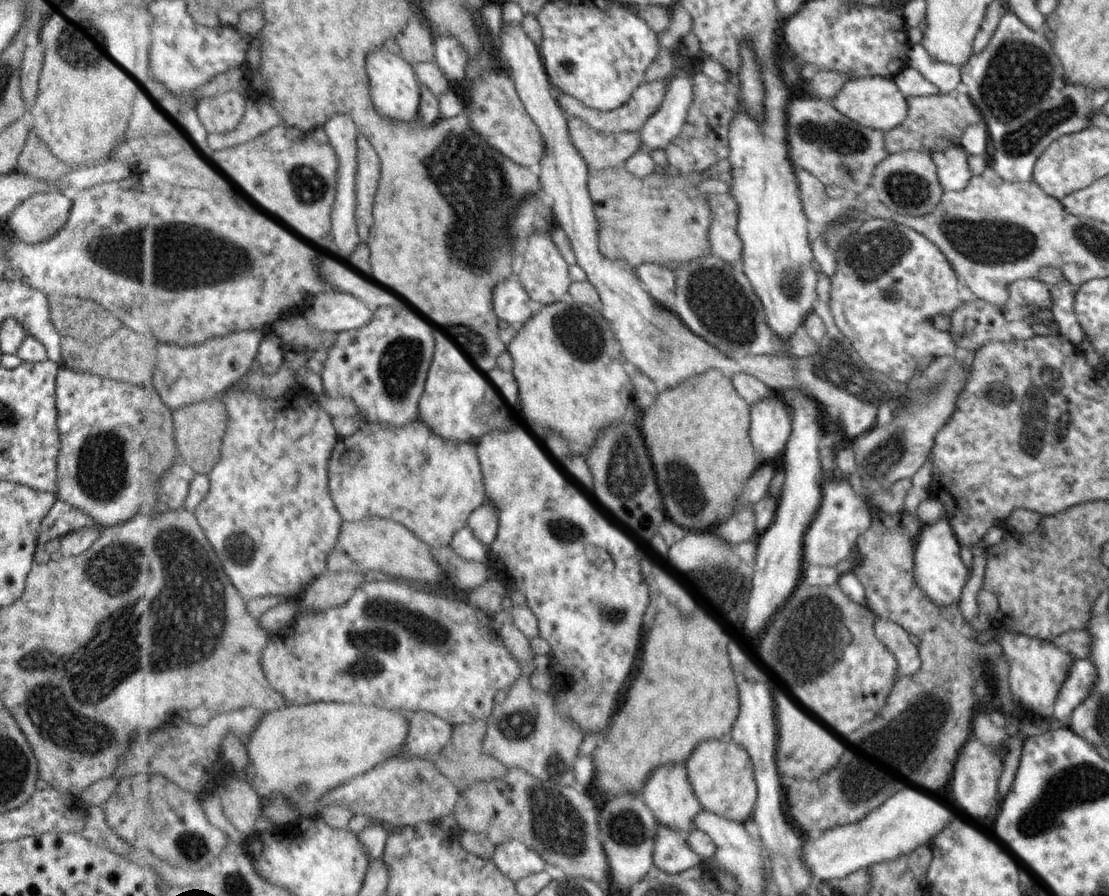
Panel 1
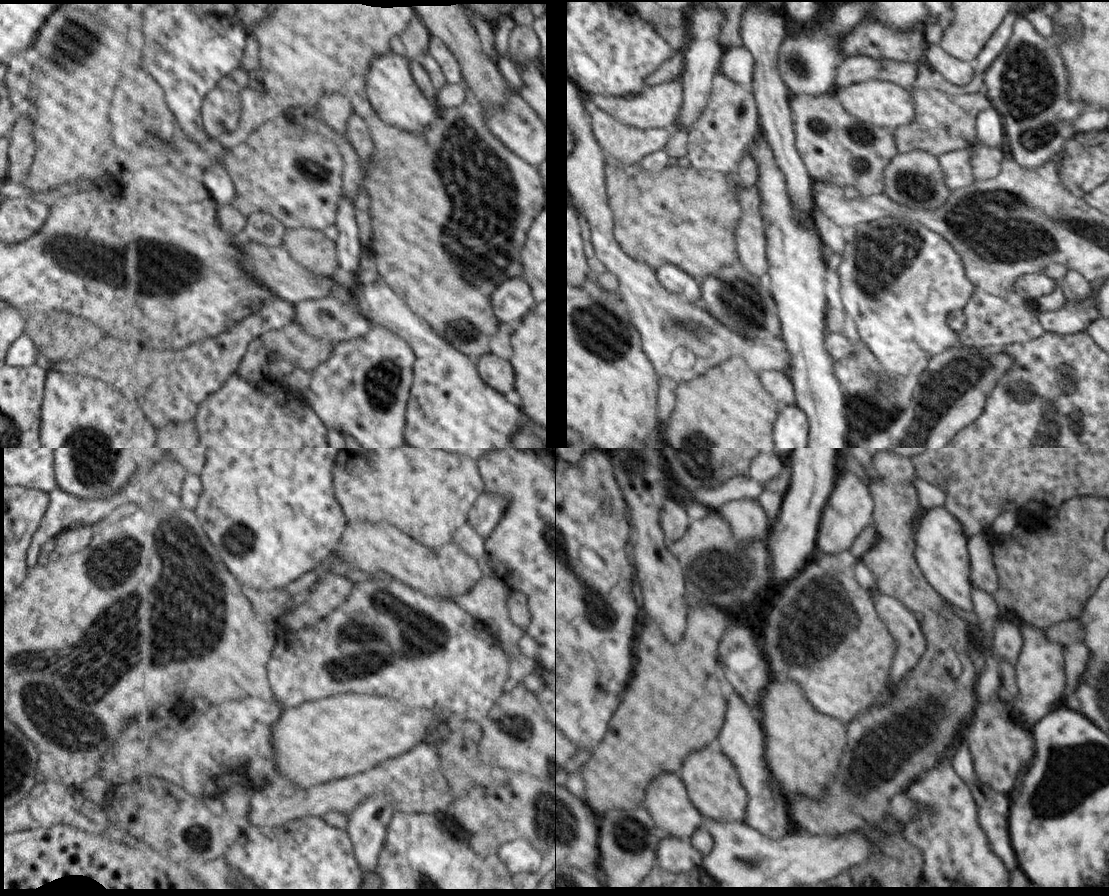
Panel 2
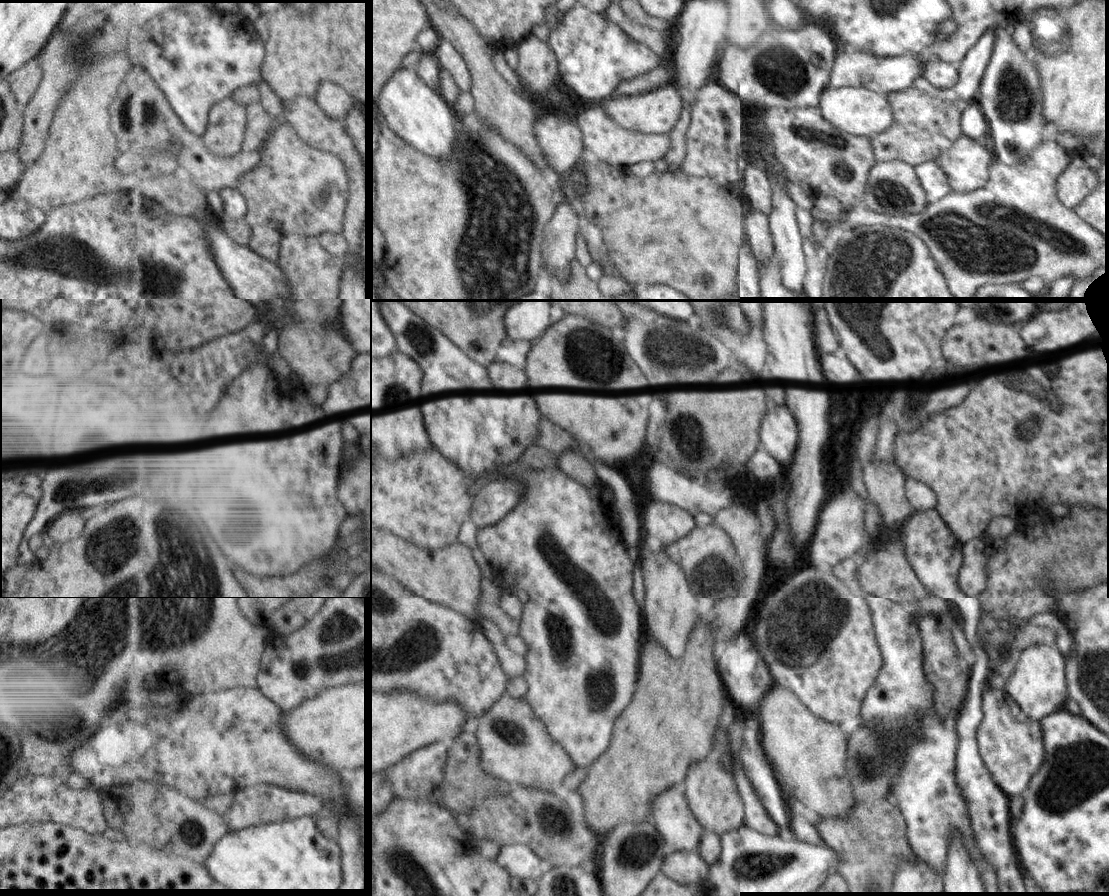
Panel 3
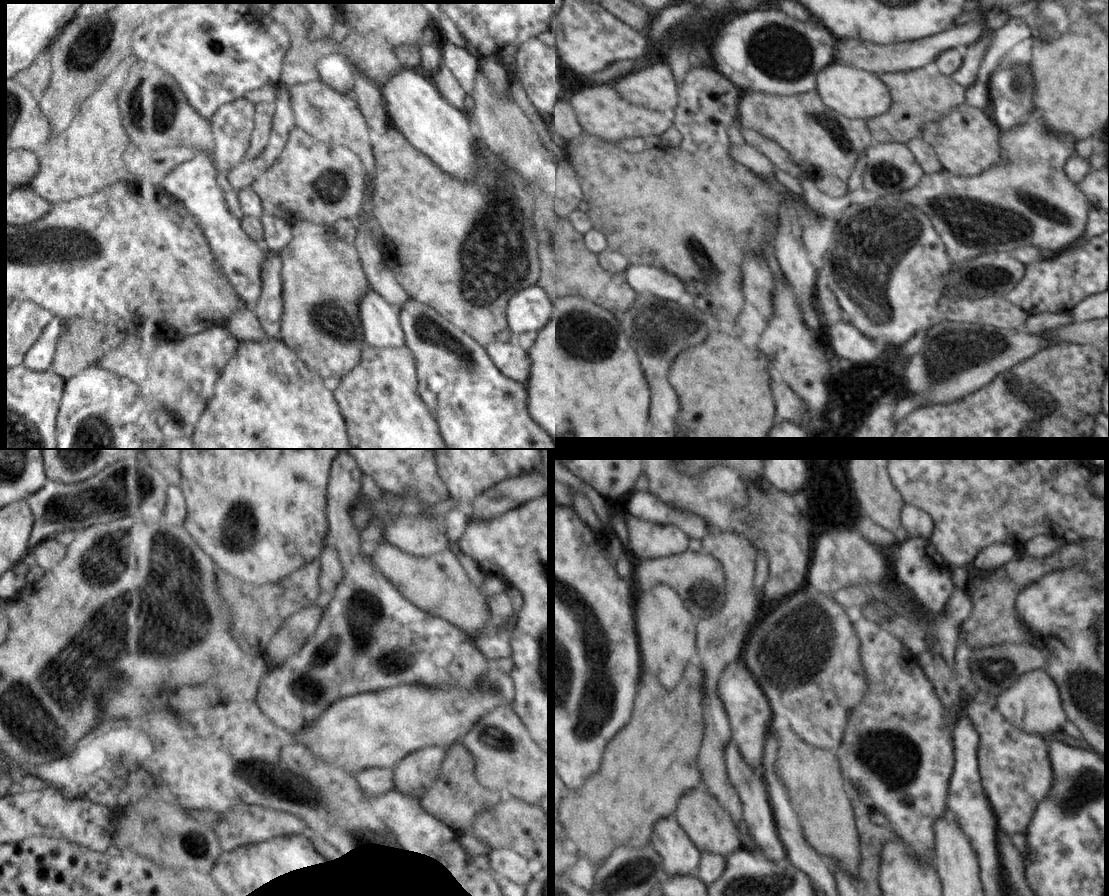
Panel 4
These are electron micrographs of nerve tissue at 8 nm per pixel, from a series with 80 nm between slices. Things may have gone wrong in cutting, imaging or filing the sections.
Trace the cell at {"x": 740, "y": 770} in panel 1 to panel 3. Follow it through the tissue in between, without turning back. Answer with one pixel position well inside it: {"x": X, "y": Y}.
{"x": 714, "y": 797}

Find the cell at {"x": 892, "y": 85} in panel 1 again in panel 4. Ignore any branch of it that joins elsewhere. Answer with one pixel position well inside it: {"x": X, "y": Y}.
{"x": 856, "y": 94}

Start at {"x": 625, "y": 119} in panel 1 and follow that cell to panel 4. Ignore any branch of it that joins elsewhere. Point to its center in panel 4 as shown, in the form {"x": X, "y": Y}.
{"x": 654, "y": 88}

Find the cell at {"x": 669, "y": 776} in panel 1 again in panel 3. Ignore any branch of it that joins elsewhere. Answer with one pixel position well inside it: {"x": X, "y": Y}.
{"x": 672, "y": 816}

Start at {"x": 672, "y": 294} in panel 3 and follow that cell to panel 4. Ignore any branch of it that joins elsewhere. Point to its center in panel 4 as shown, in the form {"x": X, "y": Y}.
{"x": 655, "y": 281}

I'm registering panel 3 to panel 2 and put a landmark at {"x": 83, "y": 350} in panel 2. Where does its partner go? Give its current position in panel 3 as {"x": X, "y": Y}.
{"x": 95, "y": 359}

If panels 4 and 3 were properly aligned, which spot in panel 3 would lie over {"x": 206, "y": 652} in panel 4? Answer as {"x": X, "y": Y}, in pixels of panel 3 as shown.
{"x": 207, "y": 634}

